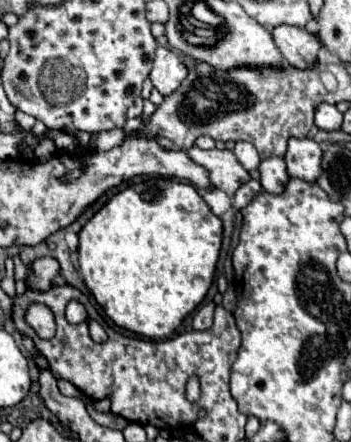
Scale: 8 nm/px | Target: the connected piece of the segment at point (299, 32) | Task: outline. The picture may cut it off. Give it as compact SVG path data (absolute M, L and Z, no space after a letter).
M277 25L271 29L271 35L289 65L303 69L317 61L319 39L305 29L293 25Z

